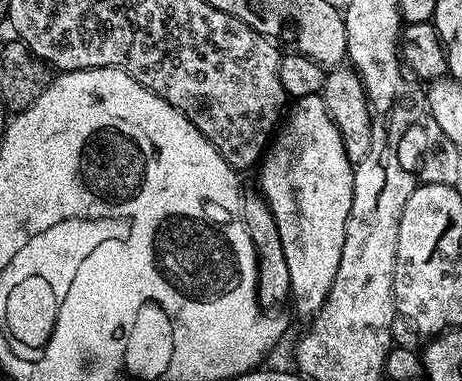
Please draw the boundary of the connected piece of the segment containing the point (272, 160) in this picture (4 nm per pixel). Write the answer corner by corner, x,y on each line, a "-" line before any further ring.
320,94
308,95
296,100
292,105
294,107
288,108
275,138
263,156
263,162
259,167
259,191
274,214
275,224
279,227
279,236
290,274
291,306
293,305
299,314
305,315
304,317
312,317
327,301
327,293
331,293
335,273
339,273
339,257
343,257
343,241
353,196
355,165
347,157
347,149
343,149
343,137
335,121
331,121
327,105
322,101

